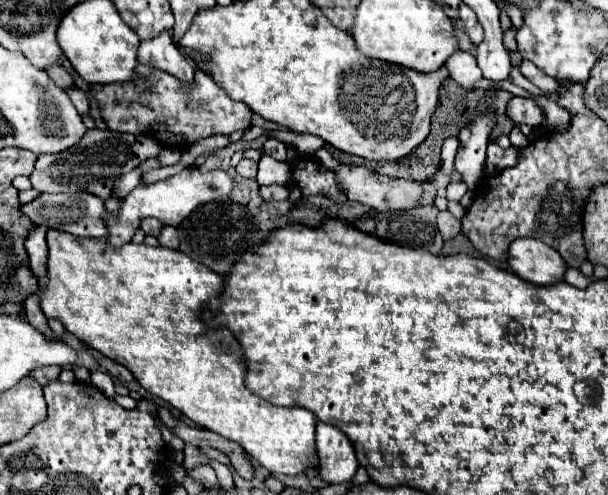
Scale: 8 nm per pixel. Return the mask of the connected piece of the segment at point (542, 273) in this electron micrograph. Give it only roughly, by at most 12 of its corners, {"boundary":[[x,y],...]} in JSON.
{"boundary":[[516,240],[508,262],[532,284],[560,282],[568,268],[540,240]]}

